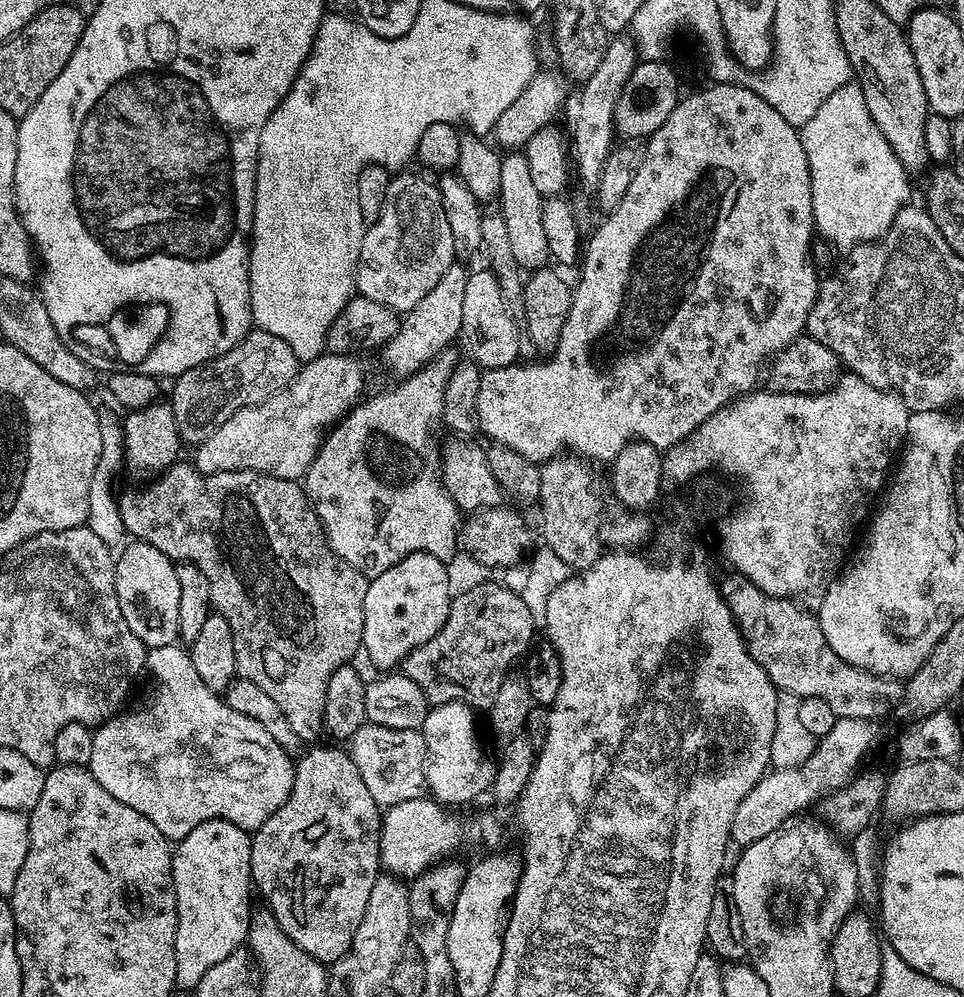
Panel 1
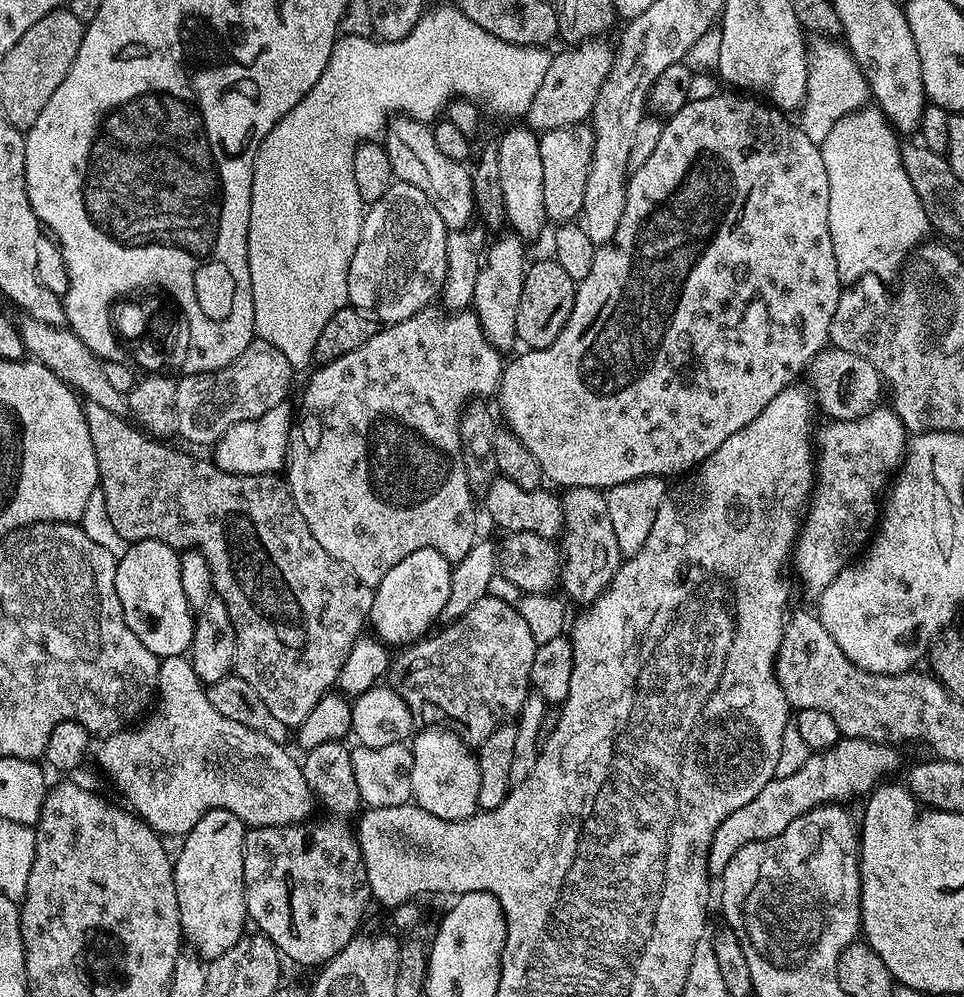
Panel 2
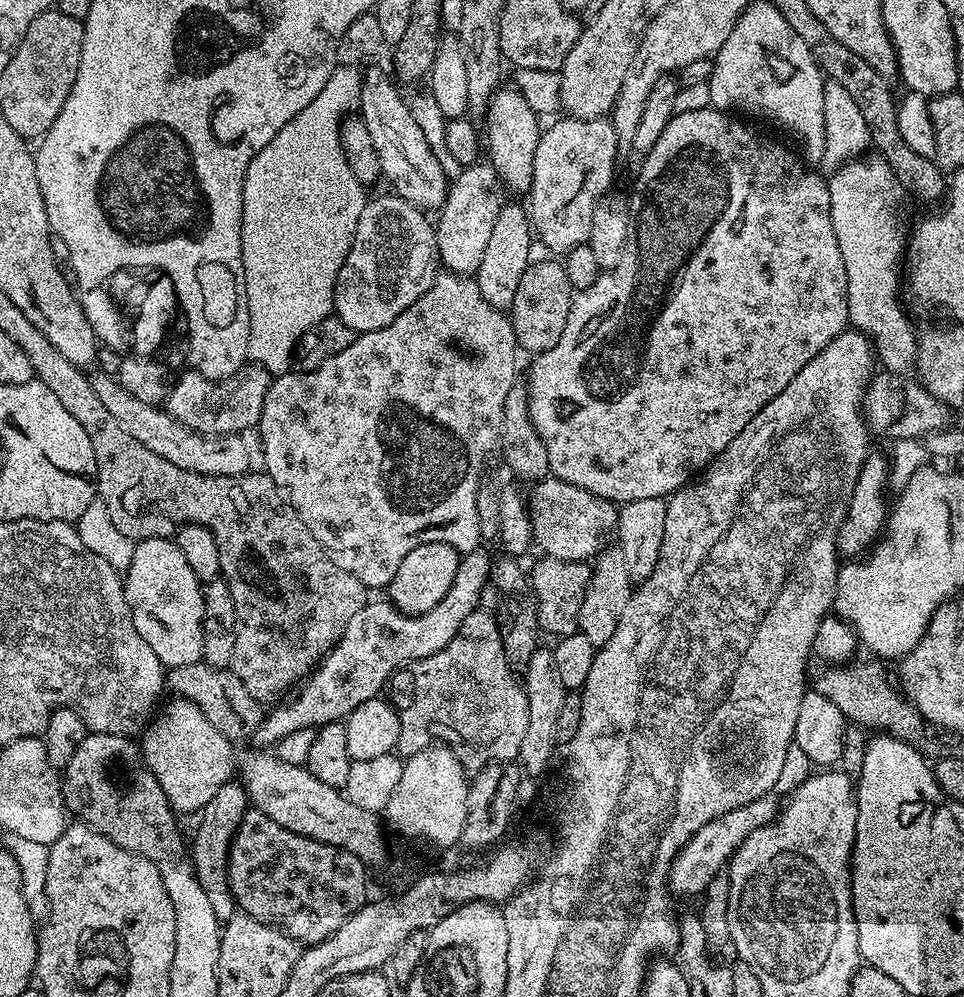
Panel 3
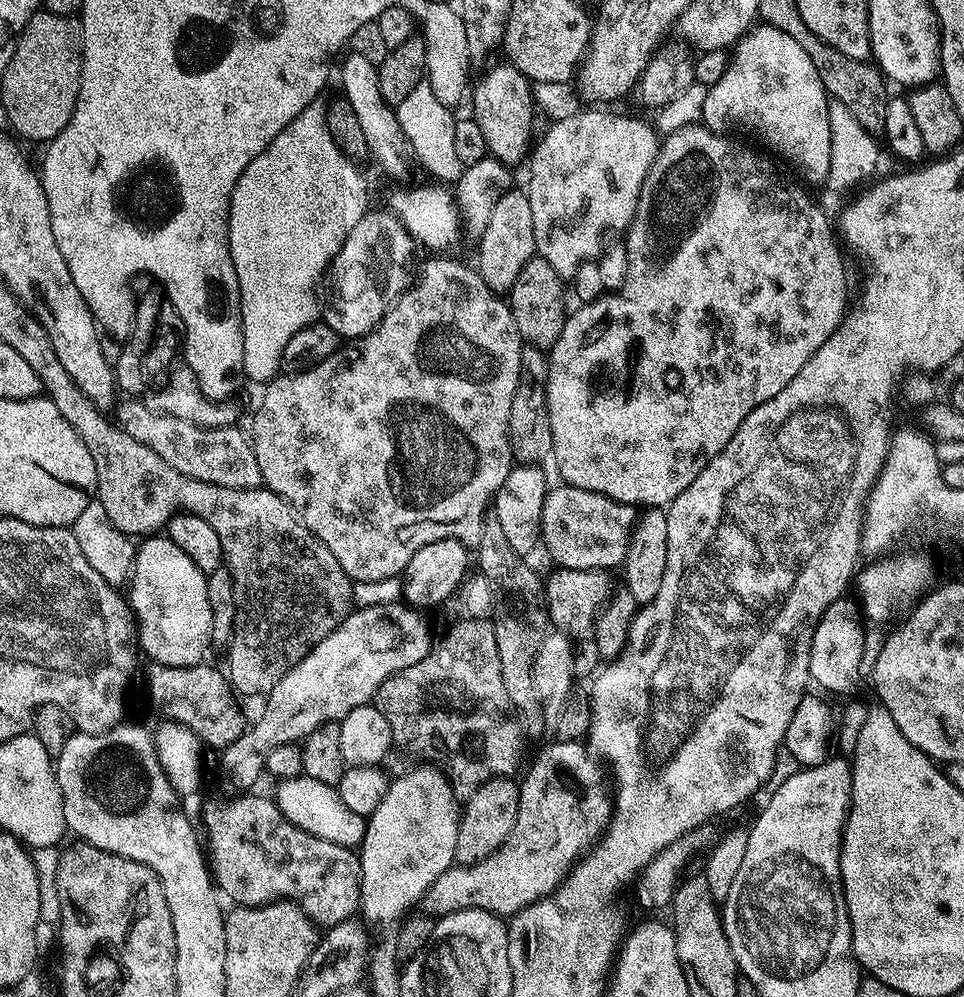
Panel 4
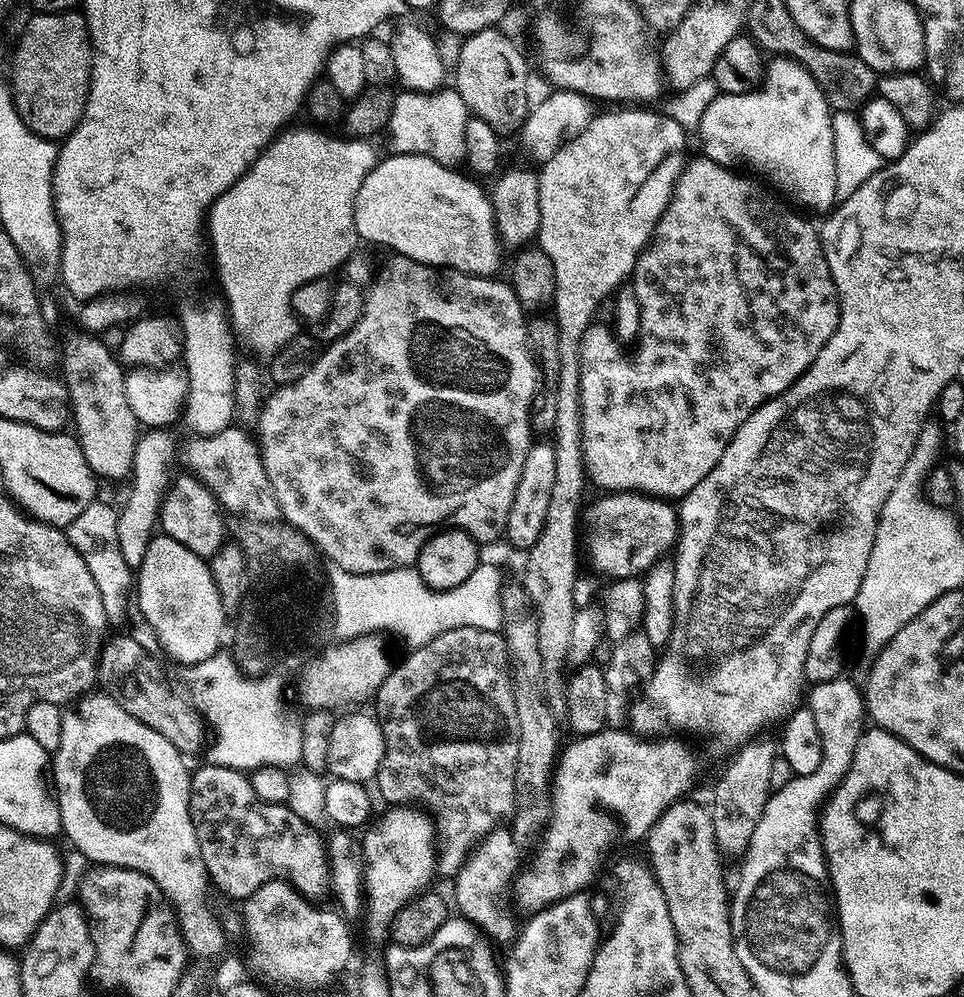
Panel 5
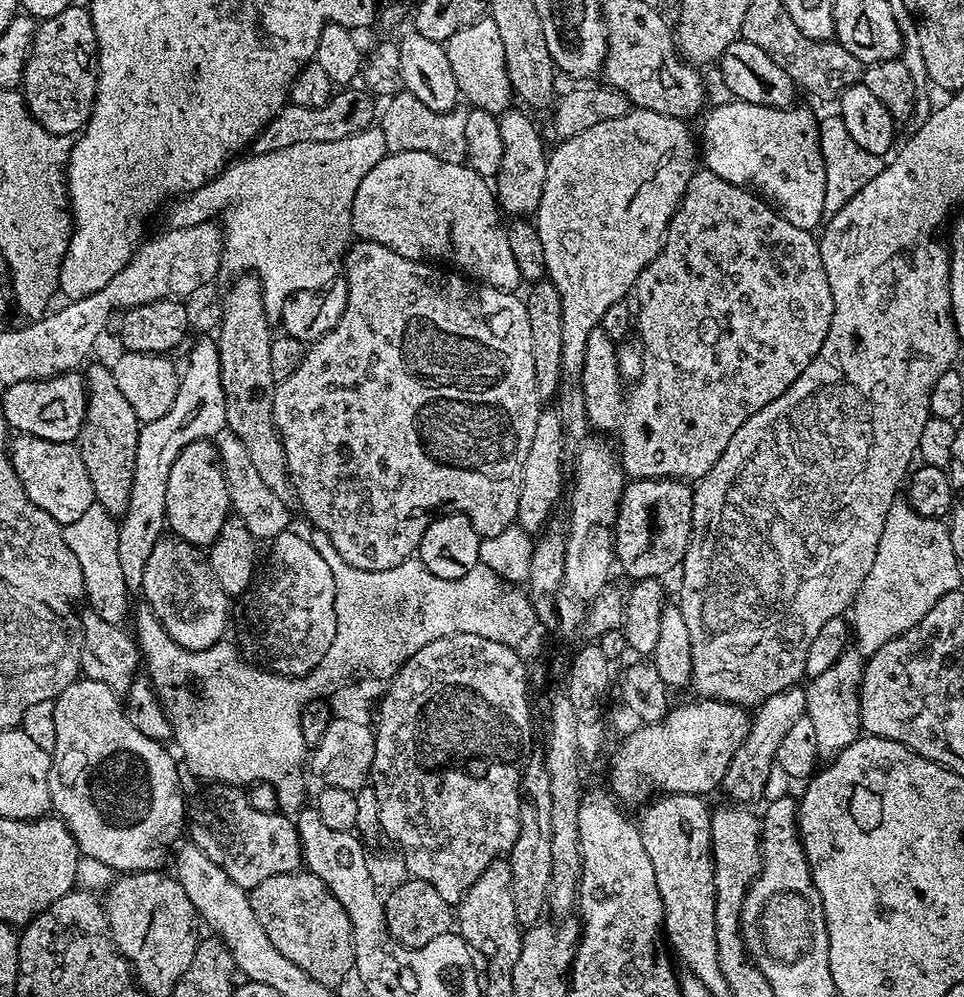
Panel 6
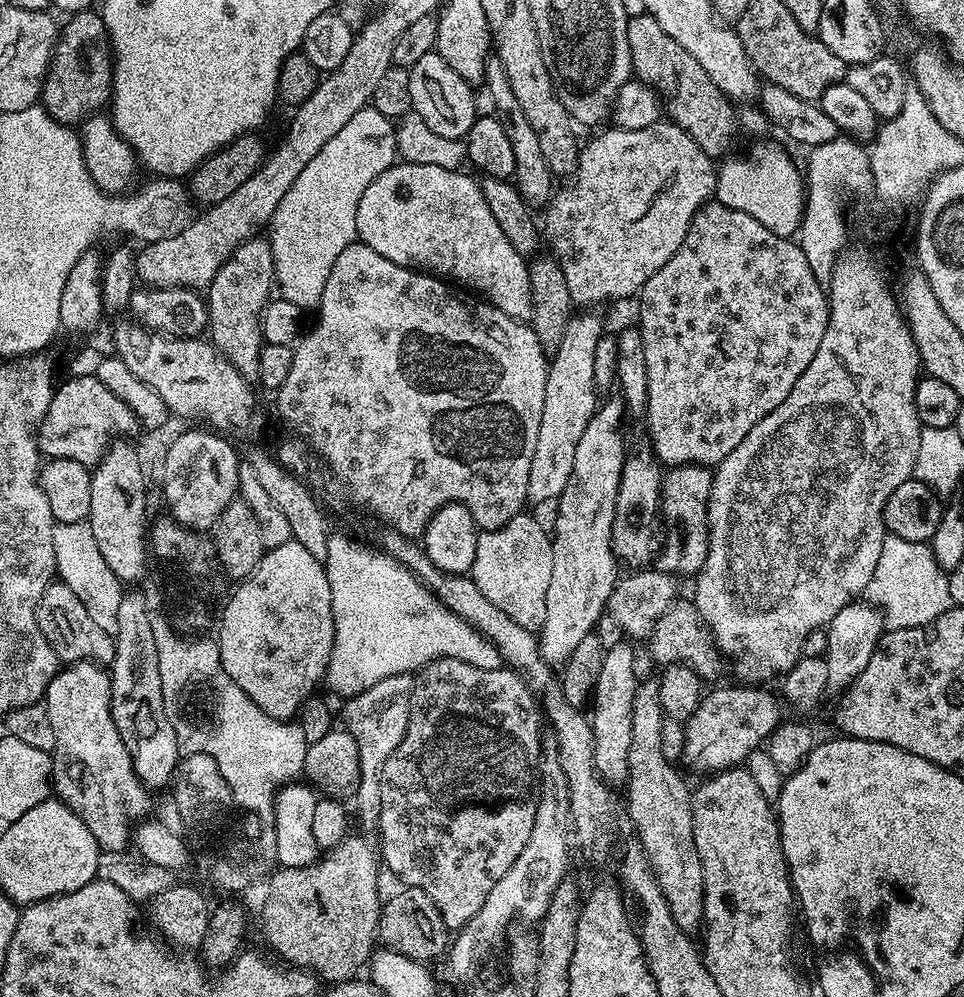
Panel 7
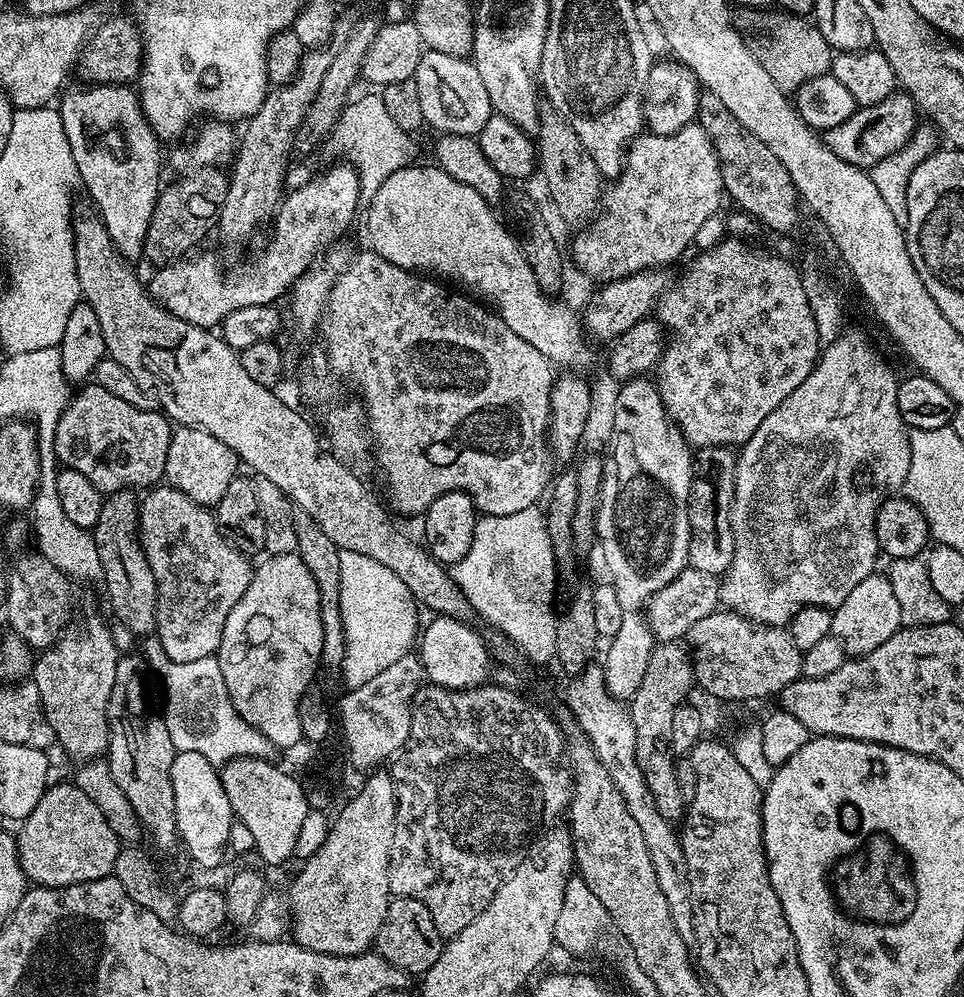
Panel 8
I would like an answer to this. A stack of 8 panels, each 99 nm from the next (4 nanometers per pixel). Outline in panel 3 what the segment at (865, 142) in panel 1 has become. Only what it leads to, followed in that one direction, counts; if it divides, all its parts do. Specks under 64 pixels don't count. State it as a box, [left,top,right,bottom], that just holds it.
[828,156,918,373]

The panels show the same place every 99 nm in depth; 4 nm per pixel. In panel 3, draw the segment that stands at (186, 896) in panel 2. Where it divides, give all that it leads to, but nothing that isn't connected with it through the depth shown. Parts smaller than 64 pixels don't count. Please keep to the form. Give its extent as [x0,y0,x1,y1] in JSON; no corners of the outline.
[190,782,250,922]

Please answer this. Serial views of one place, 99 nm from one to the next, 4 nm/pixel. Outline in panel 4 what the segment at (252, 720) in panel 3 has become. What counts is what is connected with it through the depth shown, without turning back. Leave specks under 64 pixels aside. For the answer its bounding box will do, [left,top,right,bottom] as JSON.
[148,662,246,750]

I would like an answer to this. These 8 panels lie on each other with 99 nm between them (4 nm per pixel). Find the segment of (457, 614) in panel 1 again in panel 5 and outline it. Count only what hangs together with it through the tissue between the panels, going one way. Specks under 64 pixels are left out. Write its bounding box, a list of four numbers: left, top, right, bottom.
[374,628,518,878]

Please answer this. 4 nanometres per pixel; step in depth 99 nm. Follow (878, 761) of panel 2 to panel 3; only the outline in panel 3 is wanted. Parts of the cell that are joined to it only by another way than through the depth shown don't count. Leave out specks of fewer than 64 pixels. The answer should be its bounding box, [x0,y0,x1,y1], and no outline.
[669,794,780,895]

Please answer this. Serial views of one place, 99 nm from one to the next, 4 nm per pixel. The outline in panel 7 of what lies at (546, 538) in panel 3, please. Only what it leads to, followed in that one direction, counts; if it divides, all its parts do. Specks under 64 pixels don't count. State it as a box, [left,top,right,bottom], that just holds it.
[658,464,713,578]

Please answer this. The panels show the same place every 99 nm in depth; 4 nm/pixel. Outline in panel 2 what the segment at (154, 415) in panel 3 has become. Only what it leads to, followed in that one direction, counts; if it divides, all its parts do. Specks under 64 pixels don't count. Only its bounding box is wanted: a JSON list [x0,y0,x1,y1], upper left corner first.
[18,316,128,416]

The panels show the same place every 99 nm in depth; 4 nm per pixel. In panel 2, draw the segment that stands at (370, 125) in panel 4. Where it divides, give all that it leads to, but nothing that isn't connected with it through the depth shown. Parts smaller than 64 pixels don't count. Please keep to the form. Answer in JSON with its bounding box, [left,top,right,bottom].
[382,114,475,230]

